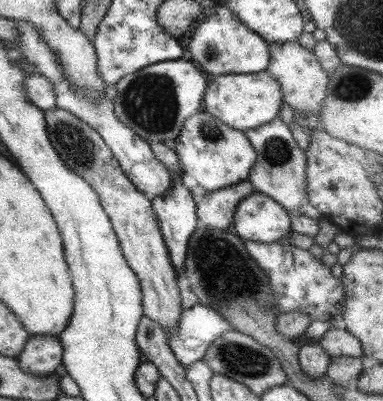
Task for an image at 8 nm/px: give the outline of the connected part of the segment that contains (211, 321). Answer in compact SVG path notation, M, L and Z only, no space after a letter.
M196 303L183 310L177 330L168 334L169 345L178 362L186 368L193 362L202 361L212 342L231 328L211 306Z

